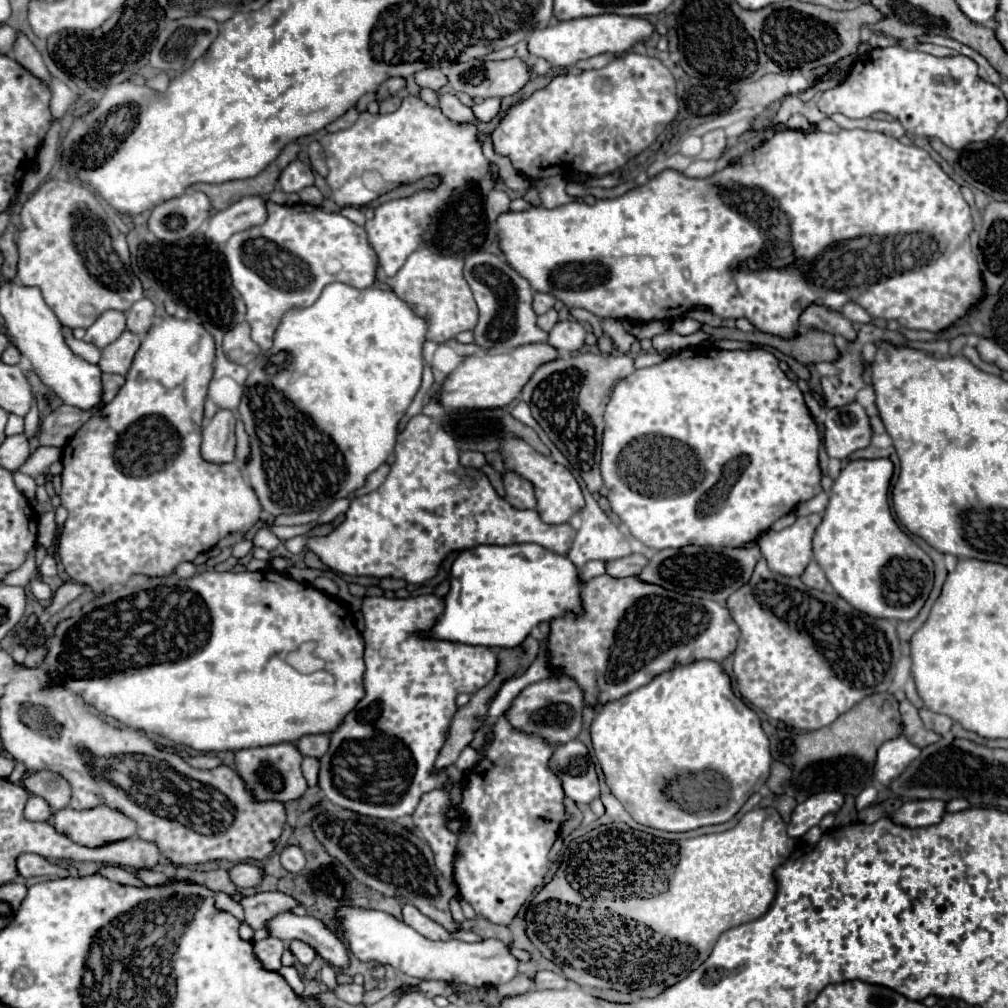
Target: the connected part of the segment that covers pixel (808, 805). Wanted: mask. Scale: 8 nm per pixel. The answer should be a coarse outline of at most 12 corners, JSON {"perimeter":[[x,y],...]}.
{"perimeter":[[820,792],[794,808],[788,836],[802,838],[844,804],[840,792]]}

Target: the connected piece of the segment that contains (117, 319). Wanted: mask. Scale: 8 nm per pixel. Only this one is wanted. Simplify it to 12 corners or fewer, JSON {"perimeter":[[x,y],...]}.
{"perimeter":[[106,310],[84,342],[100,350],[126,330],[126,314]]}

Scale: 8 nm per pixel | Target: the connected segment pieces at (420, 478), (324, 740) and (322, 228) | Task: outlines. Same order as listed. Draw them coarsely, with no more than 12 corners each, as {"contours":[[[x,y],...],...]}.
{"contours":[[[414,416],[384,484],[324,538],[286,540],[348,576],[422,584],[454,548],[570,524],[516,510],[456,440]],[[326,734],[302,736],[296,748],[302,756],[322,758],[330,746]],[[264,200],[224,246],[262,352],[290,308],[380,270],[340,212]]]}

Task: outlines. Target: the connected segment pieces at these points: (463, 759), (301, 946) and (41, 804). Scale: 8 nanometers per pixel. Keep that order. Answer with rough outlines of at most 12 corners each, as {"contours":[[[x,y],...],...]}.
{"contours":[[[470,746],[456,760],[460,772],[468,772],[478,760],[478,752]],[[288,942],[288,950],[298,964],[308,966],[316,958],[314,948],[300,942]],[[30,796],[24,808],[26,820],[46,822],[52,816],[40,796]]]}

